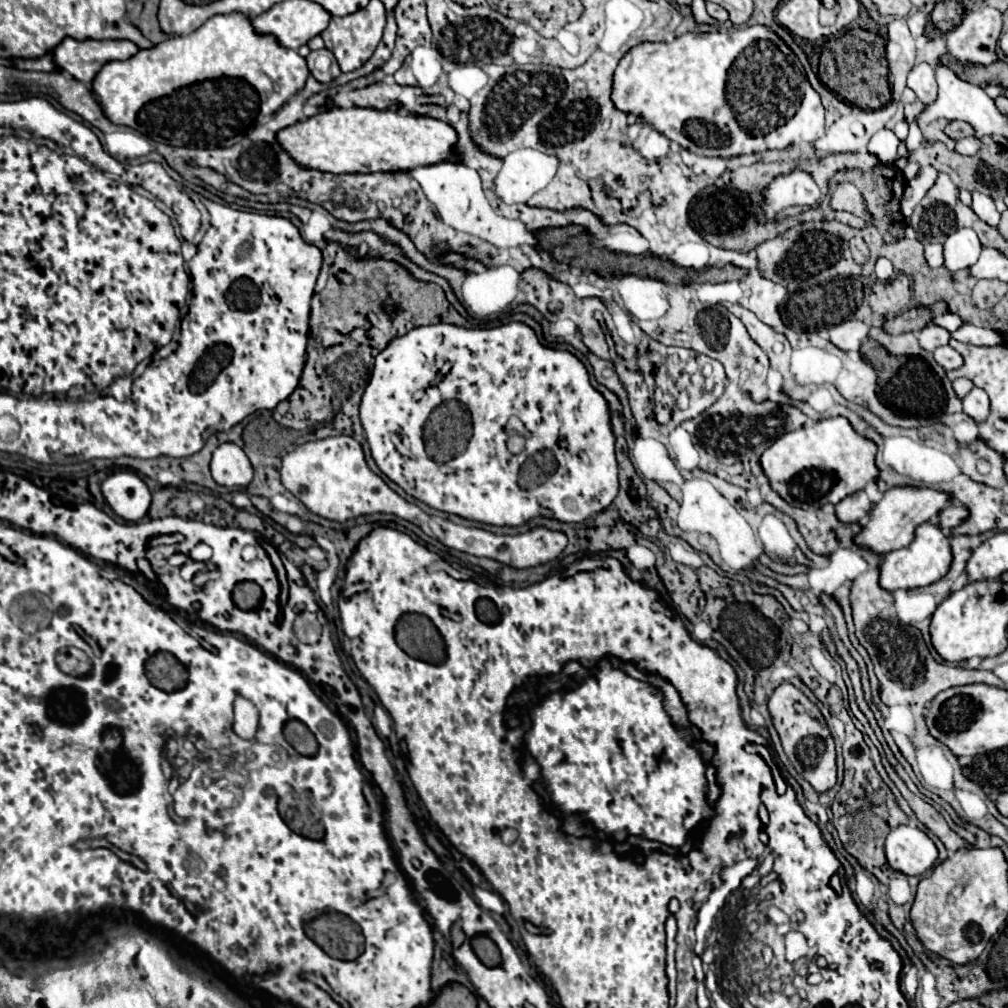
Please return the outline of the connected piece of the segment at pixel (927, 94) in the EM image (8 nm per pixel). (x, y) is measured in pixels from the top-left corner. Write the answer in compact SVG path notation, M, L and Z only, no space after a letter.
M917 64L911 70L911 74L907 78L907 84L925 106L931 106L935 102L937 84L935 84L935 72L929 64Z

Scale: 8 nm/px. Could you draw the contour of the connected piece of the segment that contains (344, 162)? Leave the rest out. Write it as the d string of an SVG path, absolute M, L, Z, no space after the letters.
M333 108L319 112L311 118L305 118L299 124L293 124L291 128L283 128L283 132L275 136L275 140L279 140L281 148L301 168L345 174L345 172L405 172L409 168L441 162L451 156L453 144L457 142L457 134L447 122L427 116L397 114L395 110L373 110L373 108Z

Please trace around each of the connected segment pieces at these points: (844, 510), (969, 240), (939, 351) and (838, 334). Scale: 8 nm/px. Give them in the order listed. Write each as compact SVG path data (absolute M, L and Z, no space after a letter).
M863 490L847 496L835 506L835 516L843 524L853 524L853 522L865 522L869 512L871 512L871 500Z
M959 228L955 234L951 234L943 244L943 258L945 268L949 272L957 272L963 268L969 268L977 262L981 254L981 242L971 228Z
M939 346L933 352L933 358L937 360L939 366L943 366L945 370L953 370L959 368L963 364L963 358L959 356L959 352L955 352L951 346Z
M847 320L839 326L829 328L829 340L845 352L859 350L861 340L865 340L867 334L869 334L869 326L861 320Z

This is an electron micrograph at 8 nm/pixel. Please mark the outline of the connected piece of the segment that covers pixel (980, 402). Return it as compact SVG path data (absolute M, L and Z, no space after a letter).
M973 388L963 398L963 412L971 416L975 422L983 422L989 416L989 398L981 388Z

